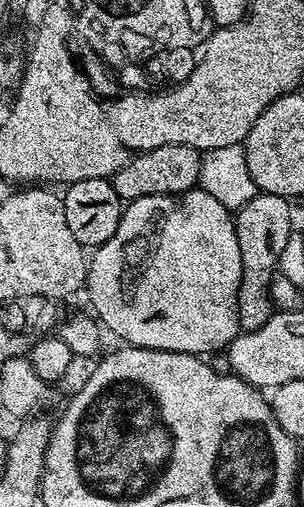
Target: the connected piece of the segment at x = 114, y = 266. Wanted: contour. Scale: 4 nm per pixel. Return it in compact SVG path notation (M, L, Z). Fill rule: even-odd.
M193 189L184 195L143 195L131 200L123 208L114 237L91 252L86 292L95 318L124 339L120 341L125 344L208 357L211 351L223 352L241 334L238 315L241 277L242 258L233 212L210 193Z

